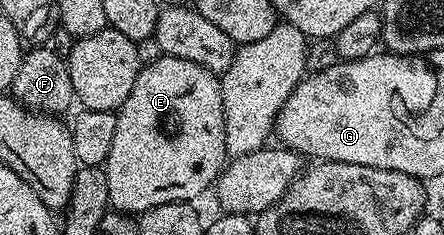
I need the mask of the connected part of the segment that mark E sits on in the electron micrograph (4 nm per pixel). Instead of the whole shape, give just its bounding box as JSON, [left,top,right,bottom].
[104,55,227,215]

